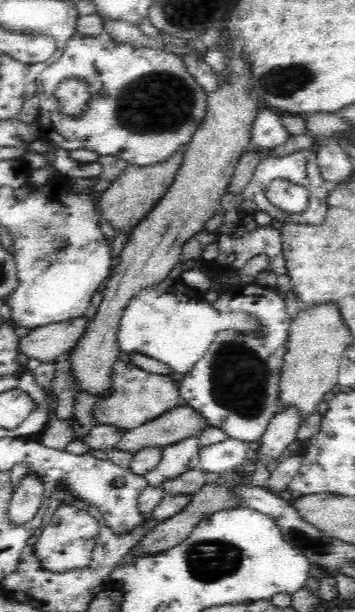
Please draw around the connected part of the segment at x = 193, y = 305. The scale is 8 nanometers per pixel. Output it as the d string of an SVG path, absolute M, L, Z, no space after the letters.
M167 275L159 282L143 287L141 292L137 292L135 298L129 302L125 308L119 330L117 331L118 347L123 353L145 355L149 358L158 360L173 369L174 377L179 378L205 357L217 334L233 330L243 336L254 336L261 340L265 336L264 323L253 314L247 312L218 312L213 304L209 303L204 293L195 291L181 279L181 276L169 278Z

